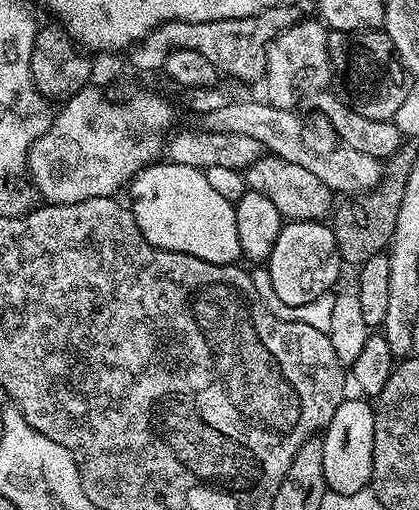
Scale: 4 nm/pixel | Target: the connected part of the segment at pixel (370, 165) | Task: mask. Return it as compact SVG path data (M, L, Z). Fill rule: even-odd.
M233 99L226 107L218 107L218 111L207 114L207 128L213 133L233 133L258 139L261 150L290 163L298 163L298 167L306 167L306 171L318 175L318 179L322 179L322 183L336 195L359 195L380 182L381 158L354 151L349 145L334 143L331 128L308 129L307 123L298 114L291 113L288 107L265 101Z

